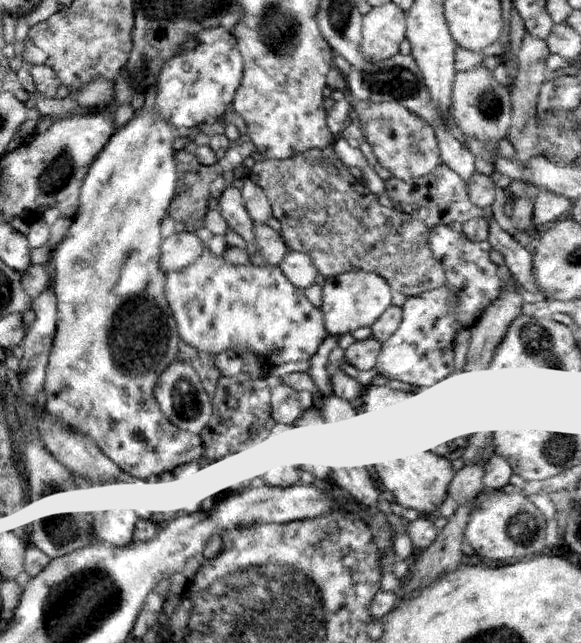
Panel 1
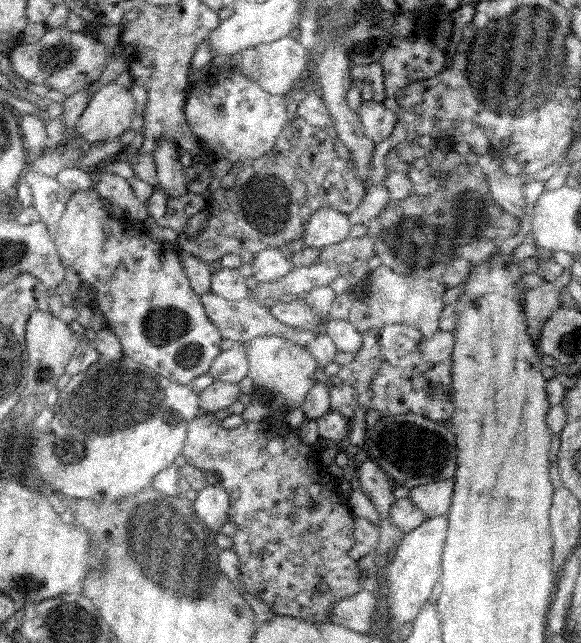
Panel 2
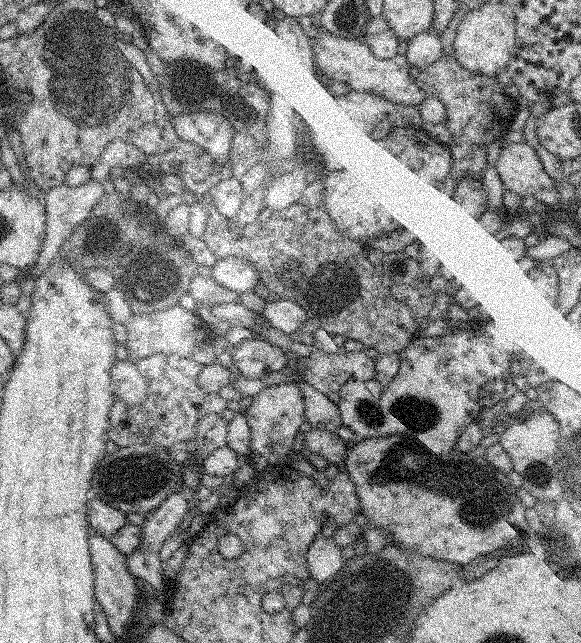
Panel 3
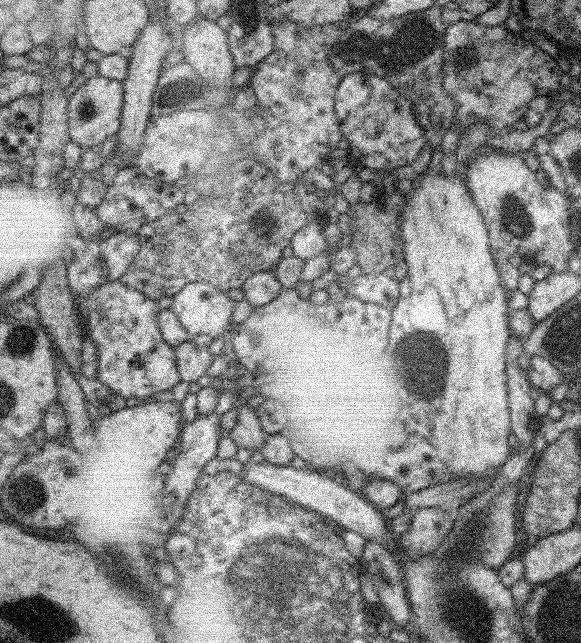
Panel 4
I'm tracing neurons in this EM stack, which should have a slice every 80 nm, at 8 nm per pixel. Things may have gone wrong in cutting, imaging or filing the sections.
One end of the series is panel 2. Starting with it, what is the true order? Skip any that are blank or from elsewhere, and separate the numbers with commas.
2, 3, 4, 1

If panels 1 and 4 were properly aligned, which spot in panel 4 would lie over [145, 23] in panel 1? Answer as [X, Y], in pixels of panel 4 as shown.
[435, 58]

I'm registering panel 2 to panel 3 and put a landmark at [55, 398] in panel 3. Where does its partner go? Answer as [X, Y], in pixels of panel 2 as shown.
[497, 373]

